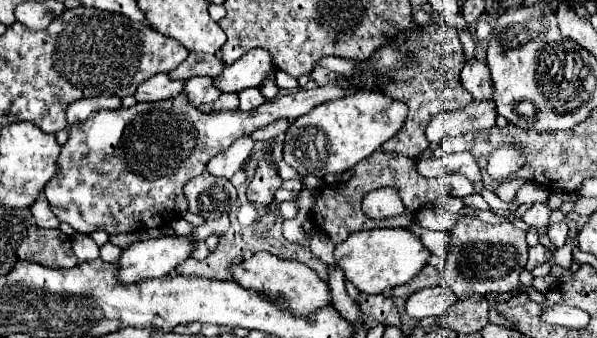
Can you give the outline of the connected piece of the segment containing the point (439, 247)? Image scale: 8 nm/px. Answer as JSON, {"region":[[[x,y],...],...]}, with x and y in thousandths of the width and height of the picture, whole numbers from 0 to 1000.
{"region":[[[697,648],[687,654],[687,683],[693,695],[700,695],[707,707],[707,725],[720,743],[720,749],[730,749],[730,754],[747,754],[747,737],[754,725],[754,683],[720,683],[720,678],[710,678],[697,660]]]}

